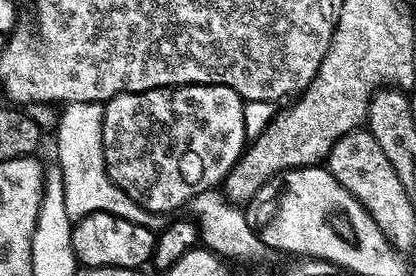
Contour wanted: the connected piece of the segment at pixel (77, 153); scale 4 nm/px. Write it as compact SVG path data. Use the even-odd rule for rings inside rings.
M71 101L74 109L70 113L60 113L58 120L58 165L62 185L66 188L66 210L71 219L84 218L90 213L111 213L117 217L127 217L141 225L157 226L159 214L141 209L136 202L114 186L106 174L106 157L102 153L102 120L104 110L98 113L94 109L97 101L76 103Z

